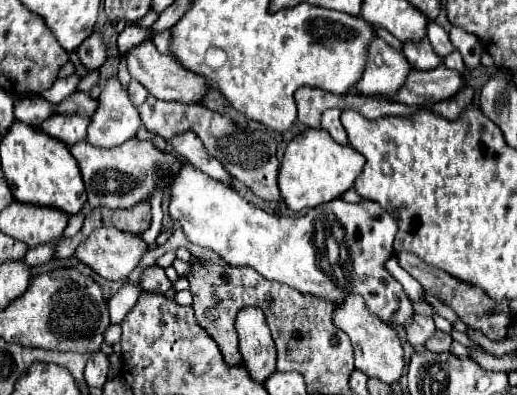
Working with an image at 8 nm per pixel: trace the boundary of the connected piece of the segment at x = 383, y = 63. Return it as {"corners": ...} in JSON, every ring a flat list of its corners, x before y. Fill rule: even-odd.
{"corners":[[373,39,369,47,369,61,365,65,363,77,357,83,357,91,361,95,393,99,401,85,405,85,409,71,411,65,405,61,401,51,389,47,383,39]]}

